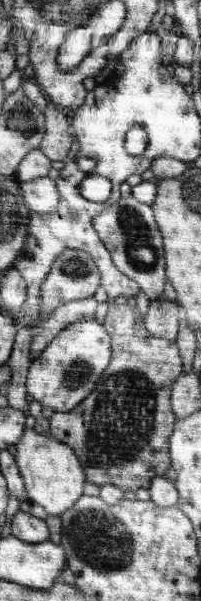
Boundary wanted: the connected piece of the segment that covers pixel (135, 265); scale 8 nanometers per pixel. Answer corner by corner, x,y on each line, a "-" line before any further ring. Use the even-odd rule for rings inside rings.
133,195
120,197
119,201
95,216
93,224
106,248
113,254
114,264
118,269
137,282
149,300
163,297
167,283
165,254
151,205
140,202

